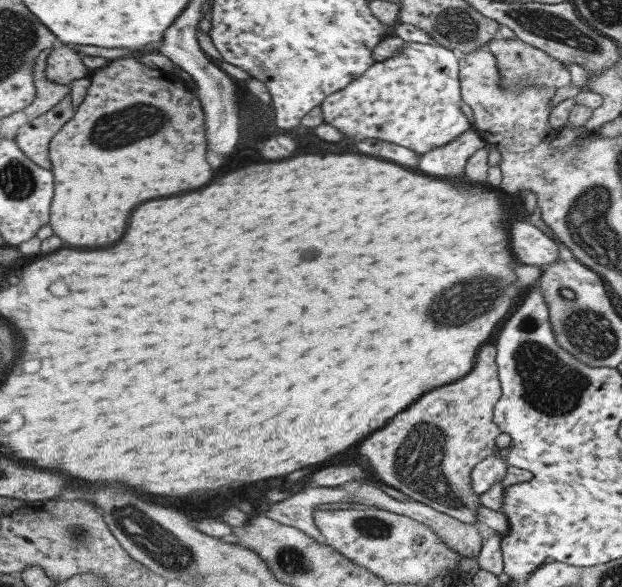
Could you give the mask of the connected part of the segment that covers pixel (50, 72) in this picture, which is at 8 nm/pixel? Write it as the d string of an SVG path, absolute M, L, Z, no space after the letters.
M54 45L47 51L45 63L45 76L51 82L57 84L69 84L72 80L83 78L87 72L87 68L83 66L81 58L75 54L75 50L69 48L59 48Z

